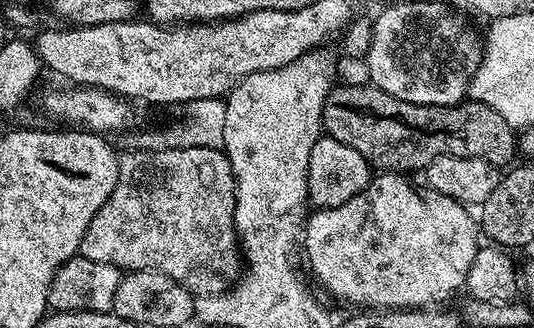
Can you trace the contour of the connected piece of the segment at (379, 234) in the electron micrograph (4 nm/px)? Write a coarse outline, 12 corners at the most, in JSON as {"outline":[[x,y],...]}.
{"outline":[[375,174],[312,211],[319,284],[367,310],[435,306],[481,246],[468,205]]}

